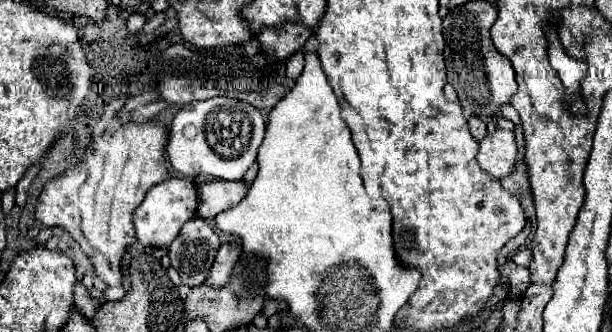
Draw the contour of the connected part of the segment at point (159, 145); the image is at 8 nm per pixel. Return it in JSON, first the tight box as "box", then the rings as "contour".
{"box":[35,94,171,286],"contour":[[[119,94],[111,98],[99,120],[95,122],[91,130],[91,140],[85,152],[77,158],[77,164],[69,166],[61,176],[49,180],[37,202],[35,210],[35,220],[43,228],[63,228],[65,232],[71,234],[71,238],[83,248],[83,252],[89,256],[93,262],[95,274],[107,284],[107,286],[119,286],[123,280],[121,274],[121,258],[127,252],[127,248],[137,240],[135,236],[135,226],[133,226],[133,212],[135,208],[143,202],[145,194],[149,188],[155,184],[169,180],[171,174],[165,164],[165,144],[167,144],[167,126],[159,120],[149,120],[149,122],[123,122],[119,118],[119,110],[127,102],[127,94]]]}

